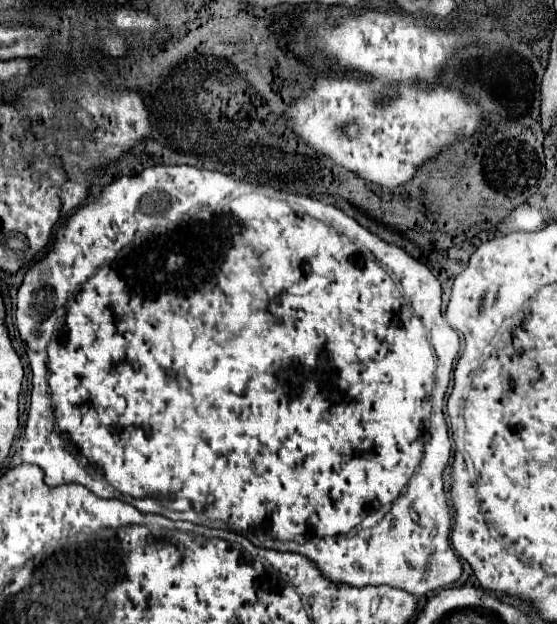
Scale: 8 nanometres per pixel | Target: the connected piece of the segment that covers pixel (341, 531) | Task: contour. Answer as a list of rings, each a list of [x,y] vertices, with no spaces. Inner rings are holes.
[[[165,149],[164,161],[161,164],[146,168],[137,175],[123,175],[115,179],[113,183],[105,185],[101,189],[101,195],[97,195],[93,201],[79,207],[55,233],[53,249],[47,251],[47,255],[33,263],[29,271],[25,273],[25,279],[17,293],[17,329],[25,343],[27,357],[31,361],[33,371],[33,391],[31,391],[31,407],[29,407],[29,419],[25,425],[25,437],[23,437],[23,451],[21,457],[25,463],[39,465],[45,471],[45,483],[49,487],[65,485],[65,483],[79,483],[91,489],[97,497],[103,499],[121,499],[141,513],[157,513],[165,515],[169,519],[175,519],[175,513],[195,513],[201,517],[199,525],[207,527],[219,527],[229,529],[235,533],[245,535],[253,545],[267,547],[275,551],[291,551],[307,557],[315,563],[315,567],[333,583],[349,585],[349,587],[365,587],[365,585],[393,585],[403,591],[409,591],[411,595],[426,595],[430,592],[451,586],[453,581],[459,579],[462,574],[462,564],[455,551],[449,547],[449,525],[451,525],[451,513],[443,491],[443,471],[447,467],[451,453],[451,440],[448,434],[447,423],[443,413],[445,394],[452,378],[452,367],[459,354],[459,335],[455,329],[441,317],[441,285],[433,277],[433,273],[407,255],[403,249],[389,245],[377,235],[363,229],[355,219],[347,217],[339,208],[323,203],[319,200],[303,195],[295,195],[273,189],[270,185],[252,184],[250,181],[235,179],[231,173],[205,169],[205,167],[191,167],[191,163],[175,163],[177,151]],[[433,387],[435,387],[435,421],[431,421],[433,415]],[[411,513],[417,515],[417,523],[409,519]],[[399,521],[407,521],[407,525],[395,525]]]

